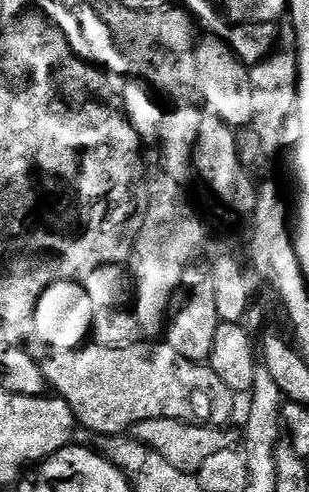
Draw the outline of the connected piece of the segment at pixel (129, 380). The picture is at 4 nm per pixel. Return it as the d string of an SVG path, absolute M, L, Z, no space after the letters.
M139 341L143 343L132 342L125 349L105 349L94 345L84 345L77 351L56 351L48 354L48 359L42 360L41 368L43 376L47 378L48 388L58 398L63 399L69 405L69 409L75 415L75 422L80 428L83 427L87 431L92 431L95 435L111 435L110 437L119 437L124 433L130 432L141 421L149 421L150 419L176 419L179 423L188 423L190 425L202 425L208 429L226 428L226 423L230 421L231 414L235 411L236 392L228 389L221 379L211 371L210 366L202 363L190 363L170 348L166 341Z

